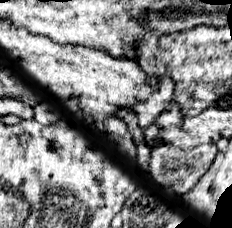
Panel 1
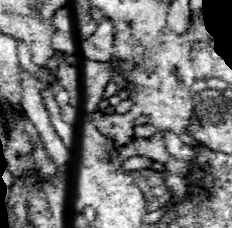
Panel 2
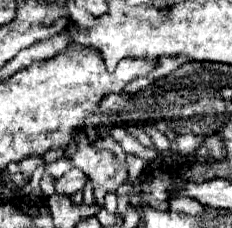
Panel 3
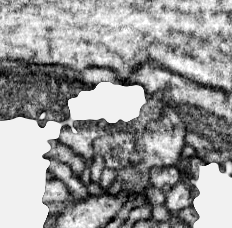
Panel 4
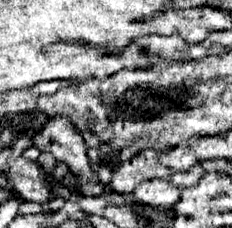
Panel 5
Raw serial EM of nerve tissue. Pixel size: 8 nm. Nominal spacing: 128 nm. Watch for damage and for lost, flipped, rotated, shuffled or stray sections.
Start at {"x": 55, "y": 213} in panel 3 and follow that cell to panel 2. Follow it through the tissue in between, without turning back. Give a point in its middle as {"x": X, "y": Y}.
{"x": 216, "y": 127}

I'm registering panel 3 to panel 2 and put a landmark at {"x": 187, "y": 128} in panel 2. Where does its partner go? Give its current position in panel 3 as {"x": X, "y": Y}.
{"x": 86, "y": 199}

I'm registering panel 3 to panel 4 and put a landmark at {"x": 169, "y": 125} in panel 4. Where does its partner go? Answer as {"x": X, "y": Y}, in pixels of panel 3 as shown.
{"x": 62, "y": 125}

